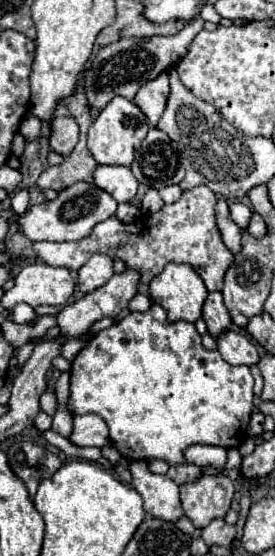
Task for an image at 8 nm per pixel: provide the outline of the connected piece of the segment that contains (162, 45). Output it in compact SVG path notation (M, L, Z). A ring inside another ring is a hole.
M195 18L175 36L151 36L151 38L123 38L119 42L113 42L109 46L103 46L97 56L91 60L91 66L83 72L85 78L85 96L89 108L97 114L101 112L115 96L123 96L133 100L137 90L157 78L157 74L163 74L171 66L175 66L185 54L189 52L189 46L193 38L203 30L203 18Z

